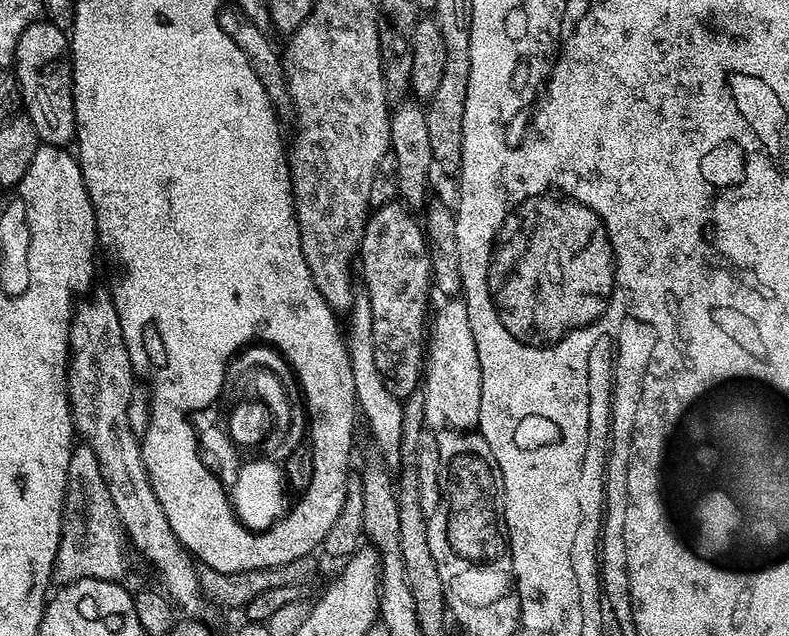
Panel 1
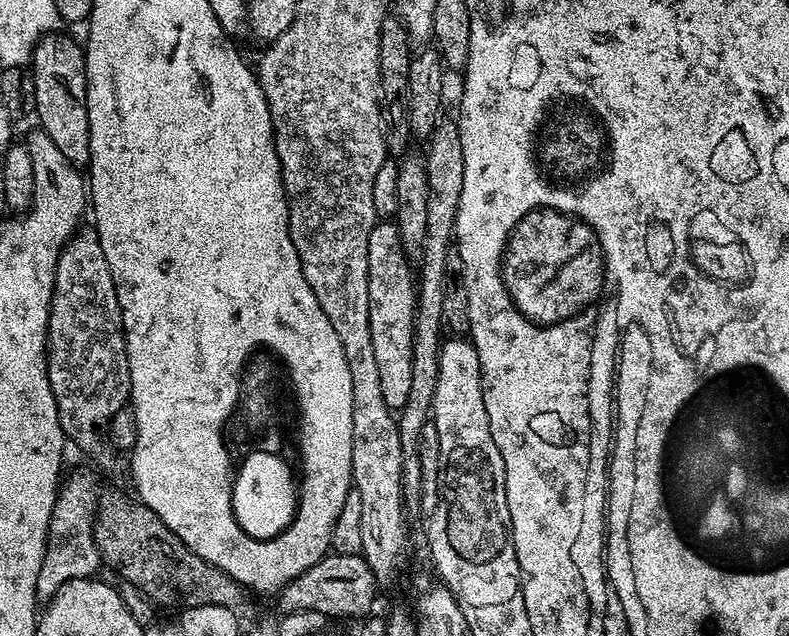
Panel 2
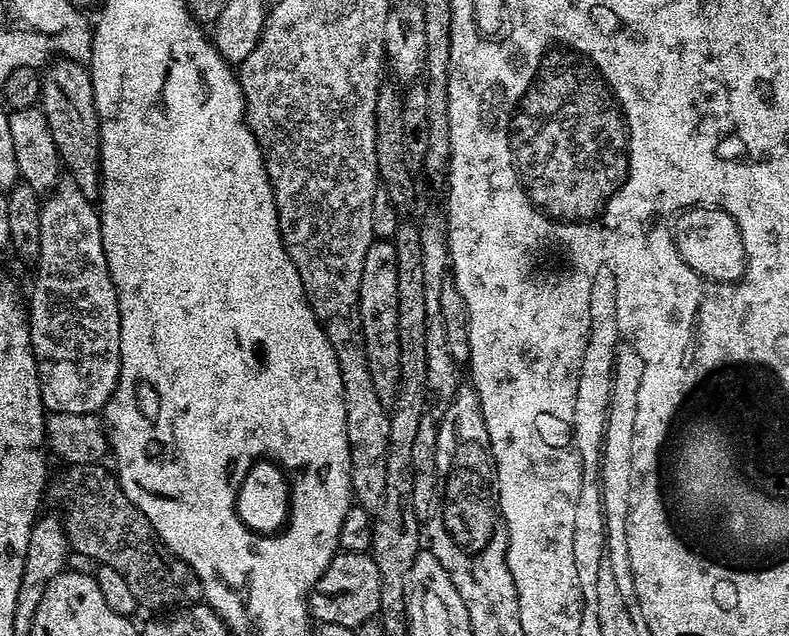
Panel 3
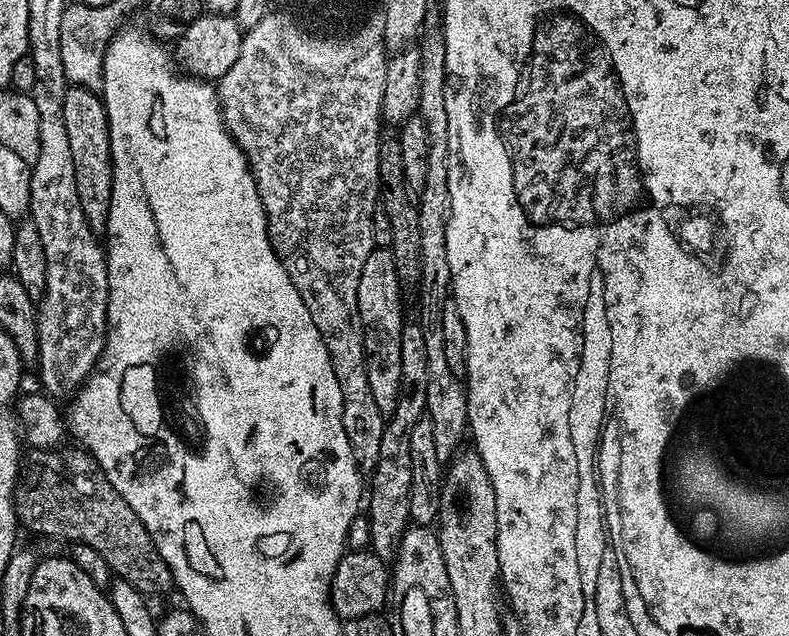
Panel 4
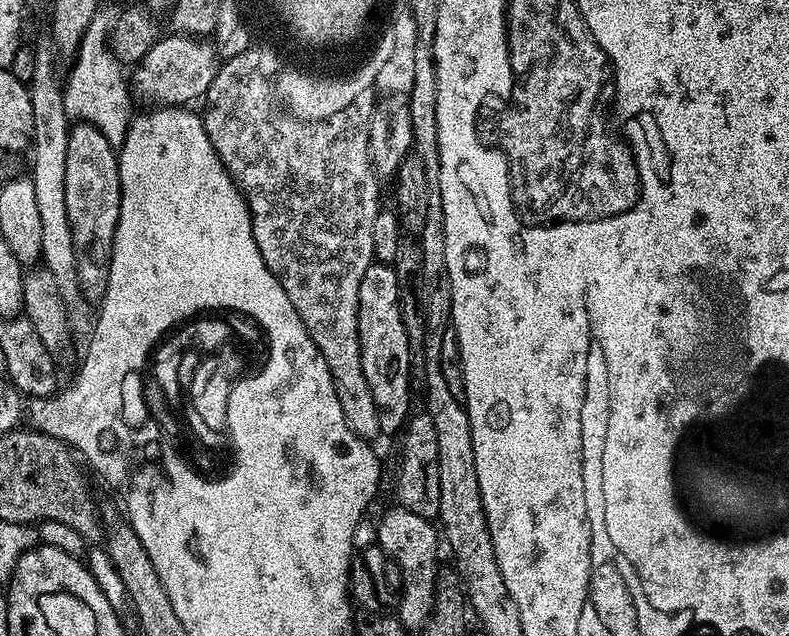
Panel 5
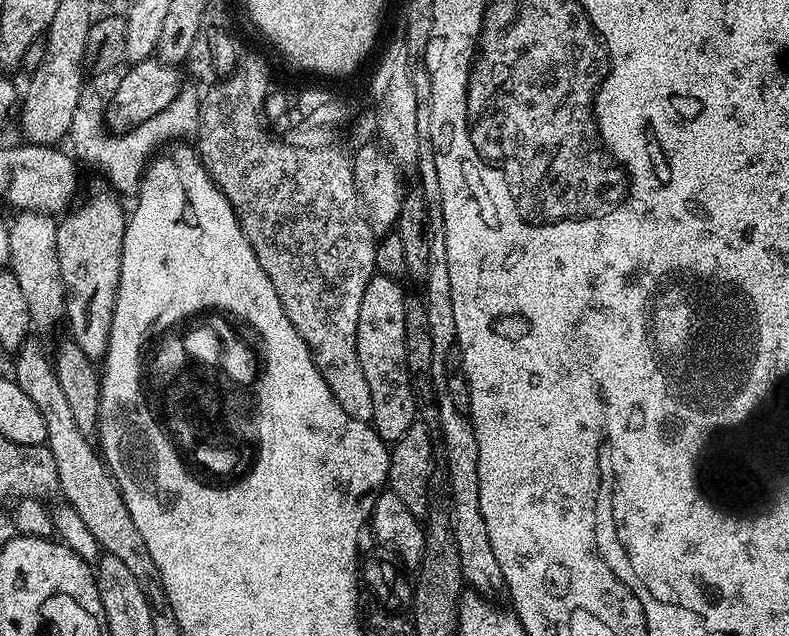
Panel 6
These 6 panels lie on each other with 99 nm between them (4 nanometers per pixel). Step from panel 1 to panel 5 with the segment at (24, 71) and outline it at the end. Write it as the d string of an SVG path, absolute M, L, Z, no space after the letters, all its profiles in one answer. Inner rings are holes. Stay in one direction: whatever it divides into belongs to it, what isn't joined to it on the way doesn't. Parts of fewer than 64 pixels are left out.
M76 122L68 134L66 154L66 212L76 246L76 279L83 295L97 302L105 299L112 266L112 248L120 222L120 157L106 134L93 124Z

